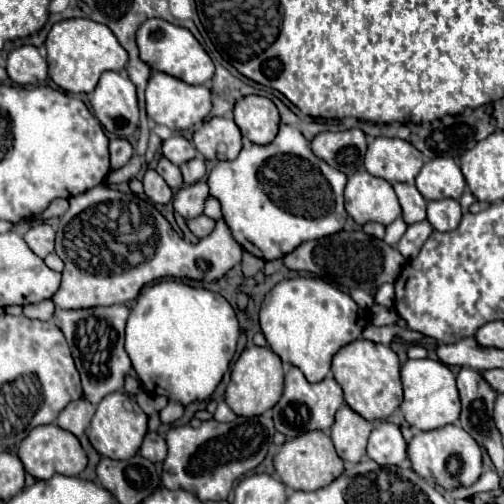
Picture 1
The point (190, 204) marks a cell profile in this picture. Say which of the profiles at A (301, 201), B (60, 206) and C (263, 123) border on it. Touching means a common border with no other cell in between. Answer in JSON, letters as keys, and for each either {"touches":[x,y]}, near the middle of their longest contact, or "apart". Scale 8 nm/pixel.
{"A":{"touches":[208,186]},"B":"apart","C":"apart"}

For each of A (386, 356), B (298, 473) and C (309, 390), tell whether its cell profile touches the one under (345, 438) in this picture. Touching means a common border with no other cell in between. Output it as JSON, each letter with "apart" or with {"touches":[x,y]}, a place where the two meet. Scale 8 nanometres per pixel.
{"A":{"touches":[357,412]},"B":{"touches":[336,451]},"C":{"touches":[334,416]}}

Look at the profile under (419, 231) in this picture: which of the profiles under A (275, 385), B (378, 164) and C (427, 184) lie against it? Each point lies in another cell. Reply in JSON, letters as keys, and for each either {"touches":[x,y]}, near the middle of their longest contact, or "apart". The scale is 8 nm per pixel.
{"A":"apart","B":"apart","C":"apart"}

